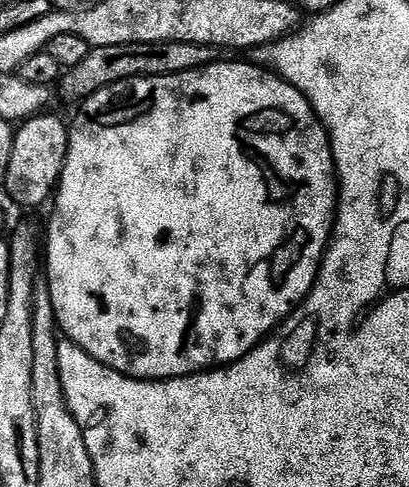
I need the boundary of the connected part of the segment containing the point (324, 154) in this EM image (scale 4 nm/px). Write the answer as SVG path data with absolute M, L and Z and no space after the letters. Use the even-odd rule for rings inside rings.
M217 61L214 65L206 63L199 69L182 73L172 73L162 77L132 77L126 81L108 85L85 100L80 106L81 114L69 125L69 150L65 156L61 180L55 190L55 200L52 202L54 205L53 214L49 217L49 238L46 241L44 238L43 241L43 253L47 258L47 265L49 261L47 286L60 332L68 340L75 342L82 351L90 353L99 363L103 363L108 369L114 369L117 373L122 373L125 377L136 377L139 381L169 381L172 377L189 377L193 373L230 365L233 361L238 361L243 355L250 353L256 345L261 344L270 333L274 332L277 326L309 296L317 281L321 259L325 256L326 248L331 240L339 200L339 182L333 167L333 148L329 146L329 132L321 124L311 103L294 85L282 81L276 73L266 71L260 64L246 61Z

